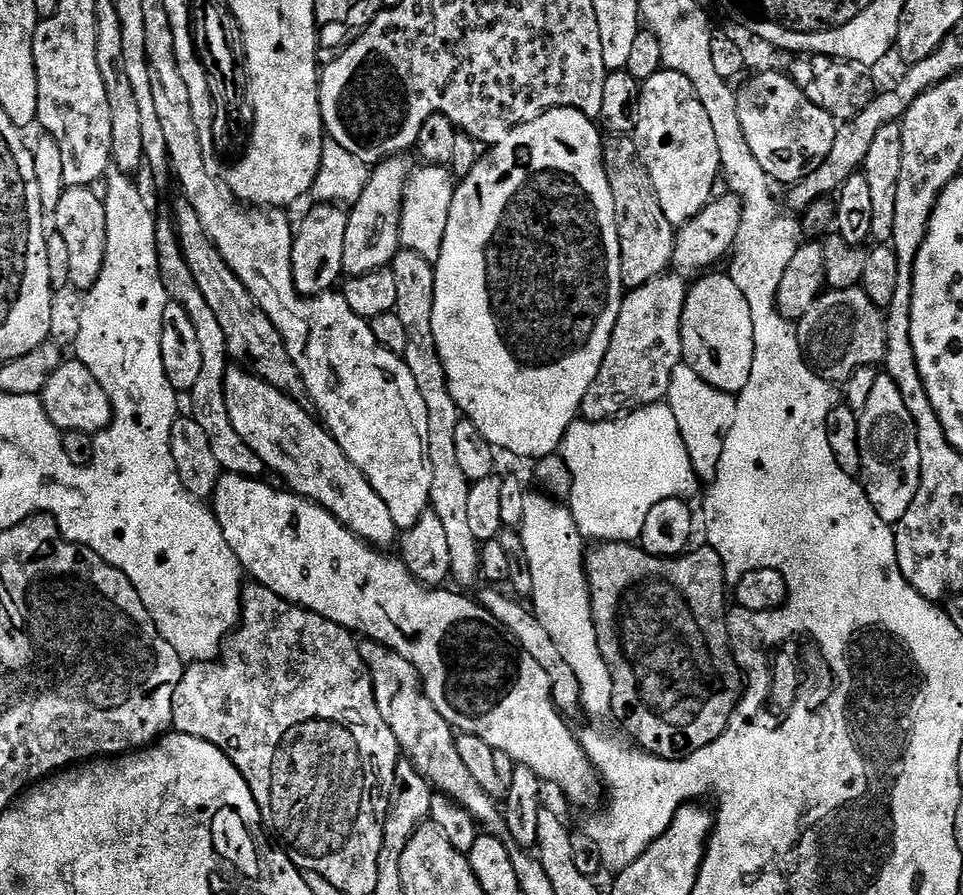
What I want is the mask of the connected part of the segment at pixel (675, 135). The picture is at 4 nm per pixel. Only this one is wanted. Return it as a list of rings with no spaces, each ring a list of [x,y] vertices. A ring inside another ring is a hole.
[[[661,70],[654,78],[643,81],[640,85],[640,105],[638,106],[638,122],[634,139],[642,162],[650,174],[650,182],[654,186],[654,194],[662,206],[662,214],[674,226],[688,224],[714,199],[717,191],[716,180],[721,179],[720,155],[718,154],[718,138],[714,138],[714,126],[710,126],[710,117],[690,82],[682,78],[682,74]]]

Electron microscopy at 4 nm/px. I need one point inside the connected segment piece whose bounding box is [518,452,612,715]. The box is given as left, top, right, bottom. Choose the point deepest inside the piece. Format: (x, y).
(554, 546)

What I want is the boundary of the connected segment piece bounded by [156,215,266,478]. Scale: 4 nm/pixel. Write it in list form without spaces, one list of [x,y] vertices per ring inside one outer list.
[[[171,215],[160,216],[156,221],[156,249],[158,250],[158,270],[168,291],[171,303],[180,304],[186,314],[190,314],[190,322],[198,332],[198,347],[202,349],[202,370],[198,374],[198,382],[192,387],[193,416],[192,419],[202,426],[210,447],[214,449],[214,458],[218,458],[221,469],[225,473],[233,472],[239,476],[260,478],[266,469],[262,458],[242,442],[242,434],[234,430],[234,422],[230,422],[230,410],[226,410],[226,390],[224,379],[230,367],[230,357],[226,346],[226,334],[222,334],[222,325],[214,310],[210,310],[206,298],[202,298],[202,290],[198,290],[198,282],[194,282],[194,274],[190,274],[190,266],[186,266],[186,258],[182,254],[182,246],[178,242],[176,226]]]

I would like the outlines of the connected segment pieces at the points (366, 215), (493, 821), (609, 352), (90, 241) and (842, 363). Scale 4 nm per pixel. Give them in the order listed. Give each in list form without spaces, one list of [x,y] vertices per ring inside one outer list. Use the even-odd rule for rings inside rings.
[[[407,155],[391,156],[375,165],[368,177],[368,185],[351,205],[346,222],[346,246],[342,253],[342,266],[349,277],[370,274],[391,265],[401,251],[400,212],[404,208],[404,191],[414,171]]]
[[[367,638],[359,641],[362,662],[366,662],[368,673],[374,686],[374,702],[378,702],[378,711],[386,726],[400,743],[400,751],[426,778],[439,795],[449,796],[456,804],[461,804],[476,820],[485,833],[501,838],[508,836],[508,827],[504,821],[501,805],[478,782],[474,782],[470,770],[466,770],[462,757],[458,755],[457,733],[452,725],[438,714],[434,702],[424,693],[424,684],[418,670],[402,654],[382,646],[377,640]]]
[[[665,274],[646,282],[646,286],[631,289],[625,295],[618,310],[618,322],[614,322],[614,334],[610,334],[610,346],[606,346],[606,358],[598,370],[598,378],[586,390],[586,398],[580,407],[580,416],[586,420],[602,422],[614,420],[639,408],[667,401],[672,371],[684,358],[682,350],[682,314],[688,297],[689,281],[680,274]]]
[[[65,187],[62,198],[58,198],[58,206],[54,213],[56,219],[55,235],[66,242],[70,257],[69,285],[77,291],[87,294],[98,282],[98,274],[102,274],[102,266],[106,258],[106,206],[101,193],[87,188]]]
[[[857,286],[846,290],[828,290],[810,306],[810,311],[796,324],[796,336],[800,340],[800,348],[804,351],[804,359],[808,365],[829,382],[847,381],[860,367],[880,366],[886,354],[886,316],[865,294],[863,287]]]

